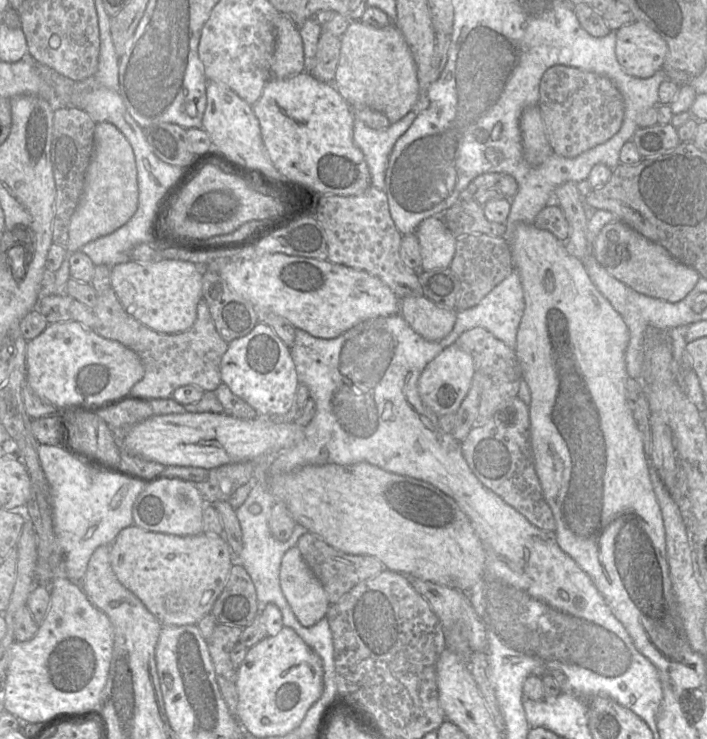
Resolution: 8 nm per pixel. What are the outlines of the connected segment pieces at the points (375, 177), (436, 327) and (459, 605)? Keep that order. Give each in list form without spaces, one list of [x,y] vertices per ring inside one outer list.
[[[412,110],[386,129],[372,129],[354,116],[353,141],[362,151],[371,177],[371,186],[384,189],[389,155],[397,140],[409,129],[419,112]]]
[[[423,296],[399,300],[399,315],[425,340],[440,341],[452,331],[456,310],[440,308]]]
[[[414,577],[408,578],[413,588],[427,600],[439,618],[443,632],[445,627],[462,622],[468,631],[471,650],[487,652],[486,630],[470,602],[468,592]]]

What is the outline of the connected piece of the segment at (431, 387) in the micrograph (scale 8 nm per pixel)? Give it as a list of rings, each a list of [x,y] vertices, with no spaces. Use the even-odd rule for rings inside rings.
[[[453,343],[426,365],[418,379],[418,393],[423,404],[437,416],[455,414],[471,388],[473,377],[472,356]]]

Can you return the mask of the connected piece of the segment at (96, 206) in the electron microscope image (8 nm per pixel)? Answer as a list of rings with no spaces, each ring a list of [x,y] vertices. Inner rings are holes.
[[[97,123],[84,189],[70,219],[66,251],[76,252],[87,243],[108,235],[127,223],[137,210],[138,195],[135,156],[129,141],[113,124]]]

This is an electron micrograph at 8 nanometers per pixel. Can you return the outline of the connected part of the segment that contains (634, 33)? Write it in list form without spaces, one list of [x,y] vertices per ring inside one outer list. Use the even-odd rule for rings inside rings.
[[[633,21],[616,31],[616,59],[629,76],[651,77],[662,69],[666,52],[665,41],[644,22]]]

